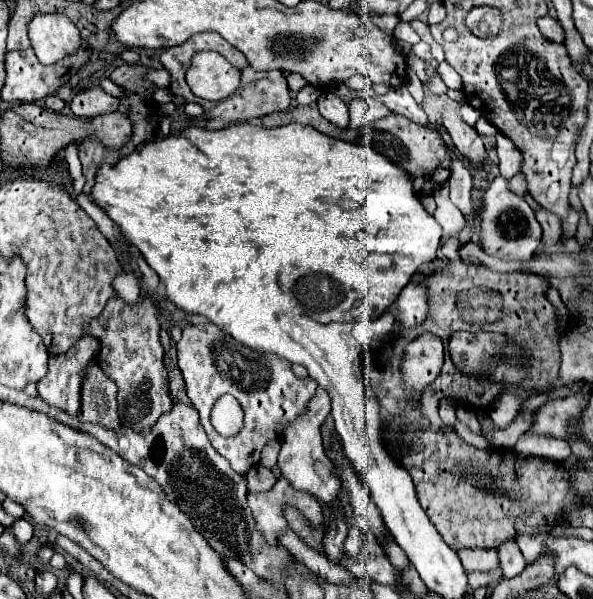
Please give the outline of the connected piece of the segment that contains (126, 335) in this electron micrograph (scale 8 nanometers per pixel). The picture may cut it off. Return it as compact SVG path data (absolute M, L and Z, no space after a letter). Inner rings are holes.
M145 296L131 306L121 298L111 298L105 312L99 318L91 320L87 334L93 334L101 340L97 362L103 372L119 386L117 400L123 426L129 426L137 432L147 432L155 424L155 420L173 404L169 396L167 368L163 364L163 346L159 342L155 302Z

